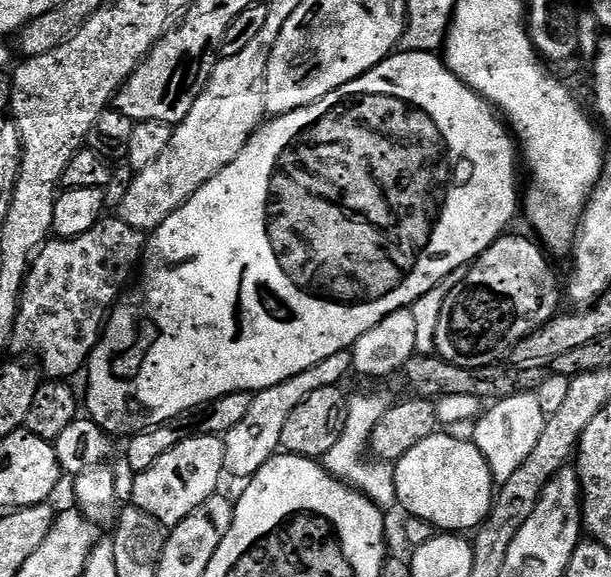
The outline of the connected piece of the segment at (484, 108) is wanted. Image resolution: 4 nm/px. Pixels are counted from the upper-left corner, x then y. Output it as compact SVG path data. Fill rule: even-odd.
M431 51L426 53L392 52L391 56L386 57L380 65L374 65L368 73L362 73L357 79L329 91L329 95L325 95L317 103L313 103L309 107L301 107L297 111L272 116L270 120L255 130L255 134L247 140L245 147L239 152L237 159L233 159L233 163L229 163L229 167L225 167L217 175L213 175L213 179L209 179L209 183L205 183L205 187L197 190L180 209L173 211L173 215L169 215L169 219L165 219L165 223L150 230L143 246L141 262L143 278L140 279L139 286L135 290L132 288L112 308L103 326L99 342L95 344L95 349L91 352L91 359L85 366L85 374L87 373L85 409L86 412L87 409L91 412L88 413L90 420L97 422L108 435L127 439L136 433L142 433L145 429L153 428L154 425L163 425L166 421L172 421L175 417L180 417L182 413L188 413L193 407L204 405L218 397L224 397L230 393L254 394L260 389L268 389L277 383L285 383L293 375L301 375L301 371L321 363L321 359L329 359L329 355L337 355L350 350L357 338L365 335L365 331L377 327L377 323L381 323L381 319L385 319L393 311L414 305L417 299L421 299L421 295L425 295L425 291L432 289L437 282L444 281L446 277L458 274L464 267L470 266L471 262L476 257L480 257L498 237L504 236L508 232L507 224L514 219L515 208L518 205L520 208L521 205L520 190L519 193L515 190L515 161L517 165L517 146L509 136L509 130L501 120L500 114L488 101L484 101L469 86L461 83L461 79L457 79L457 75L453 75L447 68L442 56Z

